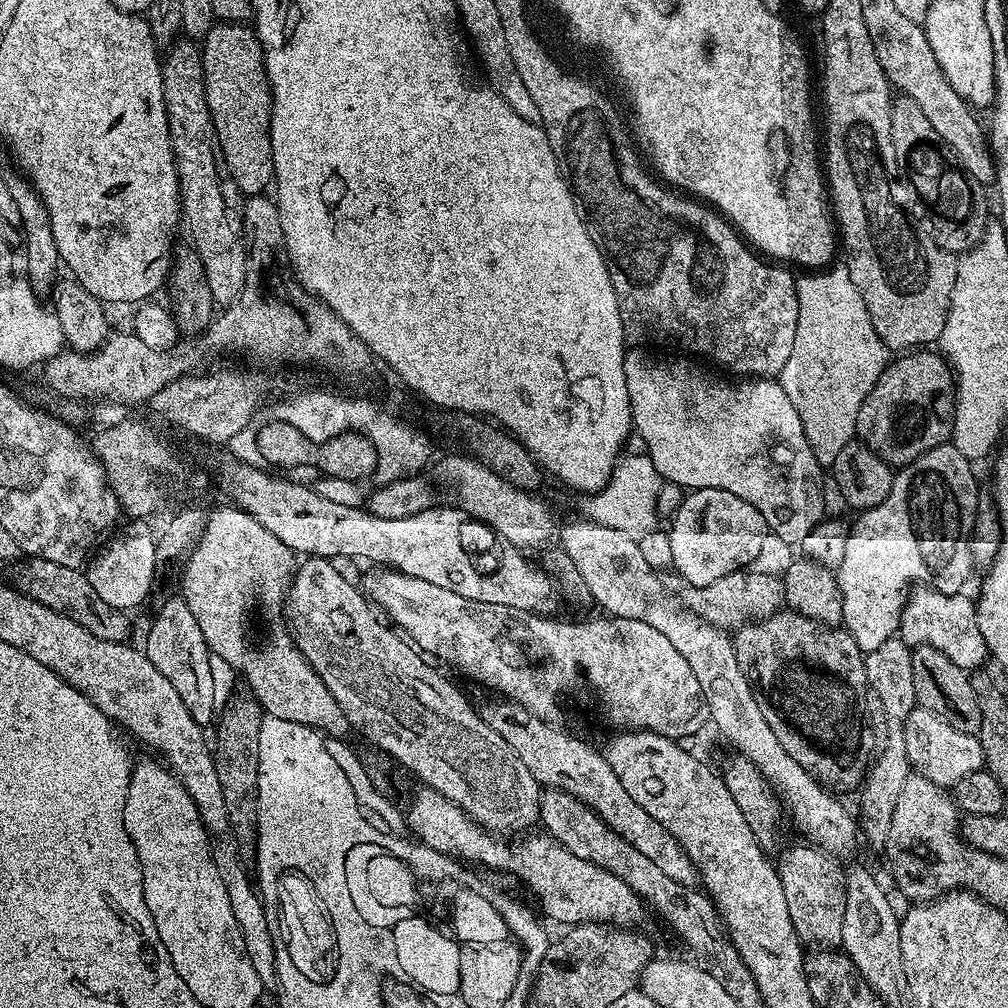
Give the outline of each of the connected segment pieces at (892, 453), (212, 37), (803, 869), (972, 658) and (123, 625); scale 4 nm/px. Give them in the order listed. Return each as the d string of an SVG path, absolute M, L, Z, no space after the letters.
M912 350L897 356L866 394L856 431L859 439L887 464L907 466L930 449L949 443L954 419L954 373L936 350Z
M217 23L210 29L202 41L202 55L204 58L204 81L208 84L208 97L212 108L215 109L216 124L220 129L221 140L232 172L236 173L241 187L248 191L260 188L271 171L271 163L275 159L274 143L270 138L272 125L272 87L268 81L268 71L264 69L264 51L260 39L255 31L244 24Z
M800 842L797 848L788 848L778 859L778 871L782 890L786 890L786 906L801 941L812 938L821 944L821 949L832 950L841 943L844 919L846 918L846 894L848 881L845 869L835 855L825 849Z
M926 584L917 585L905 601L903 614L900 618L899 637L904 643L913 647L930 647L941 649L956 666L962 666L969 672L979 669L984 660L987 661L989 651L985 645L985 639L982 638L982 632L978 628L977 612L975 601L968 598L965 593L947 593L940 589Z
M36 560L36 591L34 597L46 607L64 614L84 627L96 638L108 642L125 643L130 637L132 624L125 609L110 606L98 596L85 571L79 568L59 566L56 562Z

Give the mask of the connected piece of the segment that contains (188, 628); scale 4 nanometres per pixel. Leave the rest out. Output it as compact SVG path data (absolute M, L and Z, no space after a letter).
M181 596L168 599L160 608L142 646L150 662L172 682L196 723L209 725L214 714L218 686L211 676L212 654L198 620Z

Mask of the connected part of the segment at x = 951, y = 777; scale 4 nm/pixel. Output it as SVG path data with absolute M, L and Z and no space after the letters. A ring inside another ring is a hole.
M915 707L904 723L908 763L919 775L930 778L939 788L955 789L966 774L974 774L985 767L982 746L971 731L955 728L930 708Z

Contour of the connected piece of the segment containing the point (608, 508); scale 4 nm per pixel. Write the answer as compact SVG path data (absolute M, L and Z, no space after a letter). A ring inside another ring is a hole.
M640 452L627 456L617 461L612 479L601 492L579 493L575 497L576 508L579 511L577 513L585 519L616 528L632 537L642 538L642 535L654 529L658 522L654 510L659 507L659 496L664 479L647 453Z

